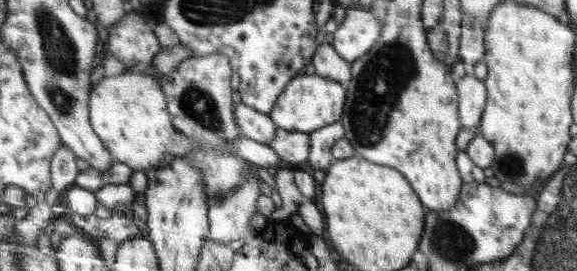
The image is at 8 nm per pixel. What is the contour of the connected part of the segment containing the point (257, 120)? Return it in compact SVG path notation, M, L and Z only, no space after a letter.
M243 102L235 103L235 120L242 137L265 144L275 136L277 127L269 114L257 111Z

